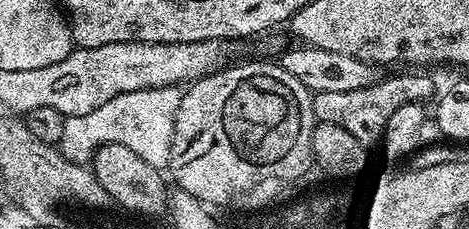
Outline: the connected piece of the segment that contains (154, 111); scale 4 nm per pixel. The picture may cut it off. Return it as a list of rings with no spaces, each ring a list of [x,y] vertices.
[[[176,86],[130,90],[130,94],[118,94],[118,98],[110,98],[110,102],[98,106],[98,110],[90,110],[90,114],[65,116],[59,150],[70,158],[70,162],[88,164],[103,144],[130,146],[130,150],[134,150],[134,154],[151,168],[167,169],[172,153],[174,118],[178,114],[181,95],[181,89]]]

